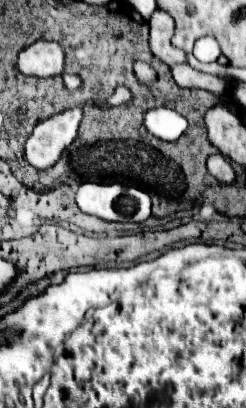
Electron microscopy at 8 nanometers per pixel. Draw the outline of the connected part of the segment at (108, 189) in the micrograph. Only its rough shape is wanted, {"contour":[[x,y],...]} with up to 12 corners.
{"contour":[[84,182],[82,212],[108,222],[144,222],[150,196],[114,182]]}

